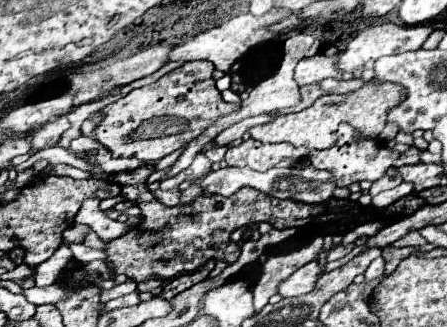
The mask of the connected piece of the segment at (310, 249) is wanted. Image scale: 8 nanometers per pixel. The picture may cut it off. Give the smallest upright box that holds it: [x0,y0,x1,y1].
[253,235,323,311]

